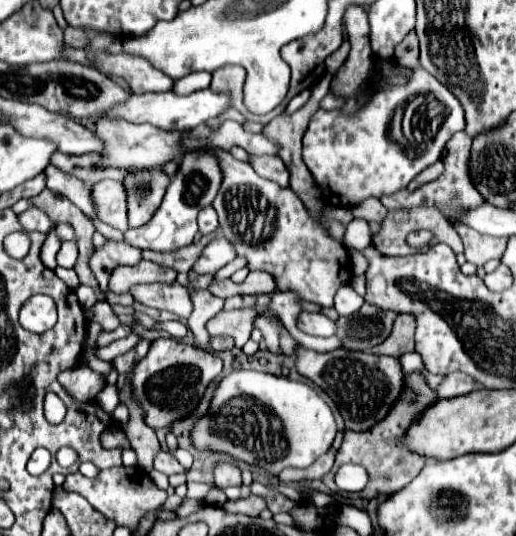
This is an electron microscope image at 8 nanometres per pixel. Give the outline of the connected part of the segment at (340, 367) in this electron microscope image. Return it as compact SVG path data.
M300 347L296 367L300 375L314 381L336 403L346 431L372 429L376 421L382 421L386 417L388 409L392 409L392 401L396 401L396 397L400 397L400 389L404 389L404 371L400 369L398 357L346 349L318 353Z

